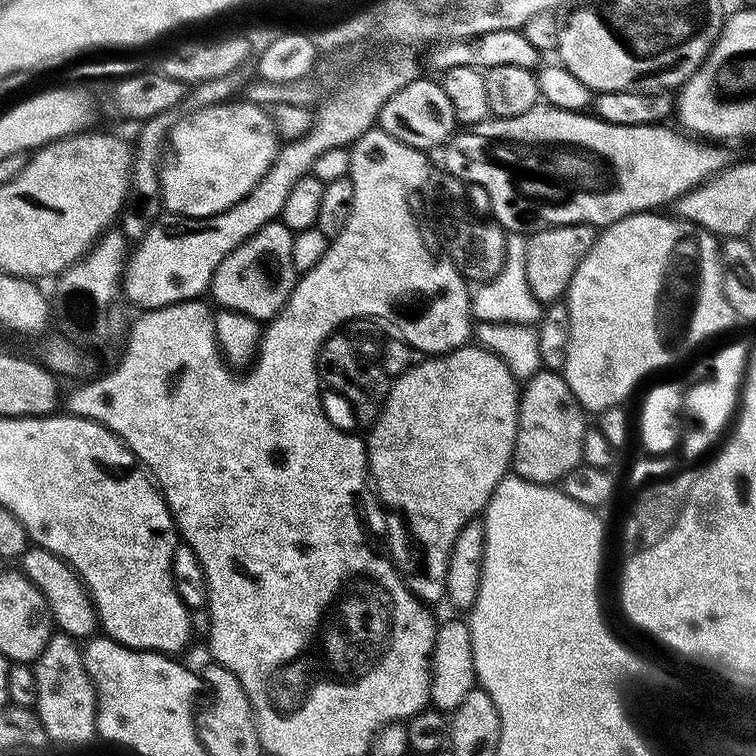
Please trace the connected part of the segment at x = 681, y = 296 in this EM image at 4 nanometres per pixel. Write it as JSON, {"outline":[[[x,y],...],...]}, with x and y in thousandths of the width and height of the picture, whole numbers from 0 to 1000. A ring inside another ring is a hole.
{"outline":[[[872,279],[840,280],[836,286],[823,288],[817,294],[803,298],[790,311],[786,325],[770,341],[765,357],[759,357],[759,368],[754,368],[754,378],[749,388],[749,401],[751,405],[751,425],[754,426],[754,447],[751,448],[751,467],[749,479],[743,488],[746,504],[754,511],[759,526],[779,546],[792,548],[800,540],[813,534],[825,534],[829,524],[841,513],[841,507],[851,497],[857,497],[861,492],[868,492],[880,481],[889,481],[893,476],[903,474],[909,466],[915,466],[925,458],[930,450],[937,450],[940,444],[947,444],[951,439],[958,439],[967,431],[968,423],[975,422],[974,411],[970,407],[933,407],[933,403],[951,402],[958,392],[958,380],[955,378],[955,360],[952,357],[952,323],[948,313],[940,307],[929,304],[906,291],[894,290],[893,284],[872,286]]]}

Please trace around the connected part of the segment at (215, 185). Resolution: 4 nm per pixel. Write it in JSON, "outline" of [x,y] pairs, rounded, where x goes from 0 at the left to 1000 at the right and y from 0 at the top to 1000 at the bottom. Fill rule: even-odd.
{"outline":[[[315,135],[291,136],[270,143],[265,148],[257,149],[254,153],[246,155],[243,159],[235,161],[222,177],[221,194],[212,220],[212,261],[216,265],[216,274],[221,276],[226,284],[267,288],[269,286],[282,286],[294,278],[299,278],[304,272],[310,272],[348,235],[354,221],[365,212],[365,202],[373,194],[373,185],[366,176],[365,160],[361,159],[361,155],[356,152],[345,139],[329,138],[327,135],[312,136]]]}

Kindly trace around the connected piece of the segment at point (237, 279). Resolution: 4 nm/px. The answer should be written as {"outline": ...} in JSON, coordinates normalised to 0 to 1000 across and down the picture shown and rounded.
{"outline":[[[373,295],[353,296],[341,304],[320,325],[315,325],[283,357],[278,392],[287,397],[292,409],[317,413],[320,417],[353,426],[376,409],[388,378],[394,369],[388,336],[389,310]]]}

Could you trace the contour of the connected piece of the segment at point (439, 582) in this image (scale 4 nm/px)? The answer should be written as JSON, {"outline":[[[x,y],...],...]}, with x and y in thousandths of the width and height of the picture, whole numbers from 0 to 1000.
{"outline":[[[615,458],[603,460],[591,468],[577,468],[570,474],[561,474],[557,481],[540,487],[529,499],[517,504],[513,515],[513,525],[508,528],[508,536],[503,538],[500,553],[495,557],[484,577],[487,594],[487,623],[491,639],[495,642],[496,655],[501,665],[512,673],[508,685],[508,701],[511,705],[511,725],[516,731],[516,739],[524,747],[525,757],[534,766],[534,774],[541,783],[546,783],[553,792],[567,802],[577,802],[581,794],[589,792],[590,780],[590,749],[595,743],[595,728],[606,712],[606,706],[622,689],[631,687],[644,672],[659,638],[673,628],[677,611],[677,597],[683,583],[683,552],[680,541],[685,534],[685,519],[680,509],[677,491],[651,466],[634,458]]]}

